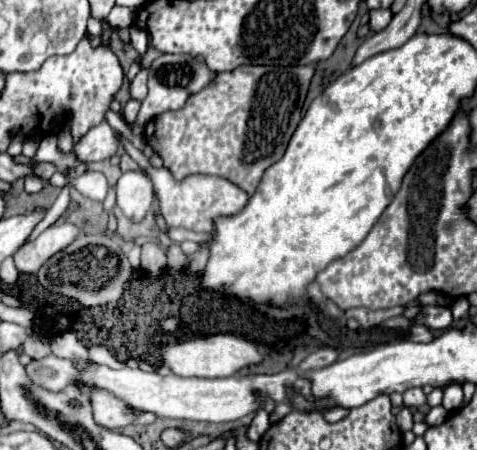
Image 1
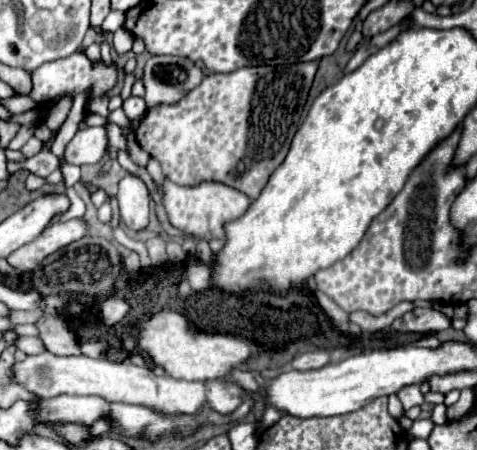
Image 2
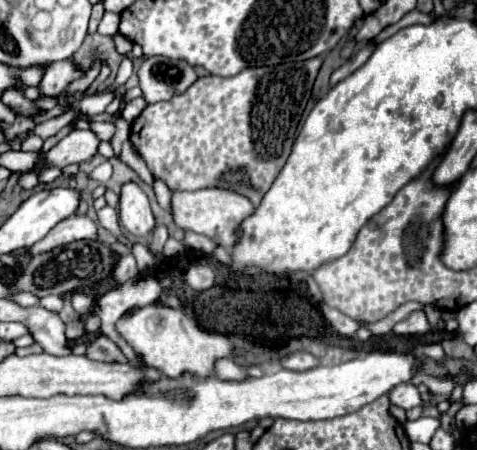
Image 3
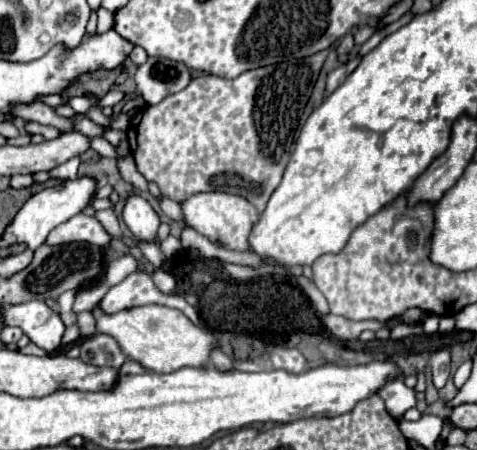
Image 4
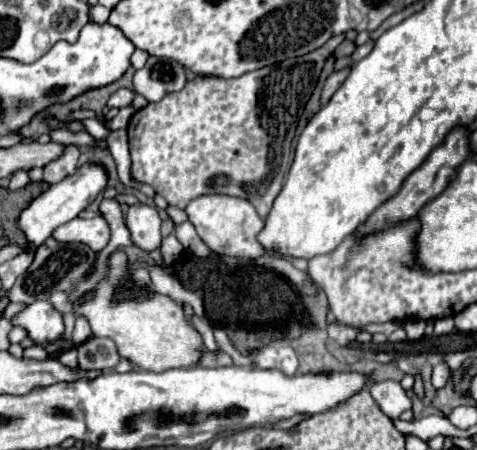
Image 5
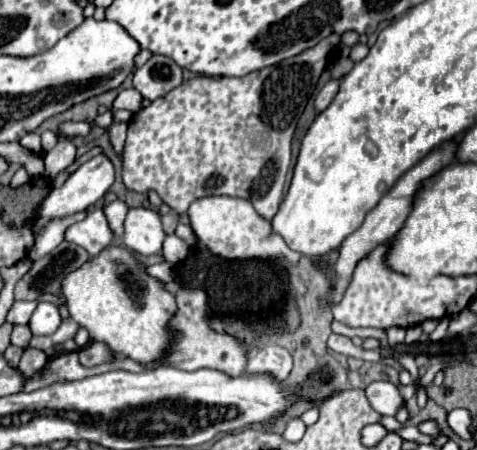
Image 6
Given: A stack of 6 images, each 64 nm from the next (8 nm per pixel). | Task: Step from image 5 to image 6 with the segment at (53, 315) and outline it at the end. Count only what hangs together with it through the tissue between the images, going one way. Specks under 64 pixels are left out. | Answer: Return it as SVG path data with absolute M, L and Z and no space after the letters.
M38 302L36 310L32 312L32 316L28 320L28 326L30 326L30 330L32 330L34 336L54 334L60 328L60 324L62 324L60 312L50 302Z

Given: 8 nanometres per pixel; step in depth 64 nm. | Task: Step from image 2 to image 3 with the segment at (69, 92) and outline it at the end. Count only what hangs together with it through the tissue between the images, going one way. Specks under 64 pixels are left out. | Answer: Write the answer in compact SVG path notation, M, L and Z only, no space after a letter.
M74 60L52 62L44 68L44 76L38 84L42 96L60 96L74 80L82 78L86 72Z

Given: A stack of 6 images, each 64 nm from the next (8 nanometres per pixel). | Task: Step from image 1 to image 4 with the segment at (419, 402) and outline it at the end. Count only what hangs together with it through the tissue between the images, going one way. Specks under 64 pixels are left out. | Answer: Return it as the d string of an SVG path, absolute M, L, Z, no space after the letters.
M402 380L388 382L378 394L384 398L386 410L394 418L416 406L416 392L414 392L414 388L408 388Z

